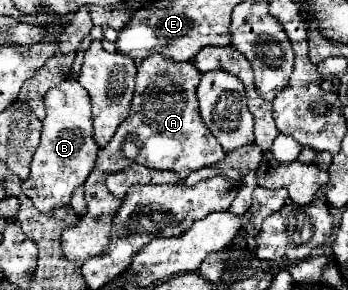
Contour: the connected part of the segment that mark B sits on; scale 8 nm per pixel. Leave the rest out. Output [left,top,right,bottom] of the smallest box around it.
[21,79,97,212]

